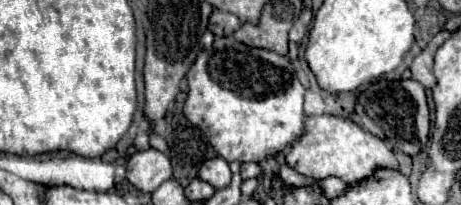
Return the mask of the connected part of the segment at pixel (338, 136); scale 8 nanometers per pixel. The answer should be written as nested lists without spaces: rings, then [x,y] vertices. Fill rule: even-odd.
[[[329,114],[305,118],[305,132],[301,138],[297,138],[291,144],[289,152],[285,154],[285,160],[287,160],[287,166],[291,166],[303,176],[309,176],[315,180],[337,176],[351,186],[359,184],[379,168],[391,168],[391,170],[399,168],[393,150],[387,148],[383,140],[379,140],[377,136],[363,130],[351,120],[329,116]]]

